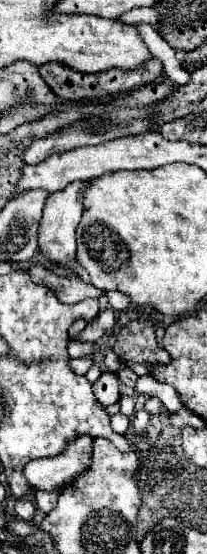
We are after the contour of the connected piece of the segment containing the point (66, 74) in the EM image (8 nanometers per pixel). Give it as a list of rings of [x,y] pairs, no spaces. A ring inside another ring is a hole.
[[[152,57],[146,63],[142,63],[142,67],[136,67],[134,71],[126,71],[126,69],[110,69],[110,71],[100,71],[98,75],[82,75],[62,63],[46,63],[40,69],[42,79],[46,81],[46,85],[60,97],[66,101],[82,101],[82,99],[96,99],[96,97],[106,97],[106,95],[116,95],[120,91],[130,91],[134,87],[142,87],[150,81],[154,81],[160,73],[162,73],[162,63]]]

